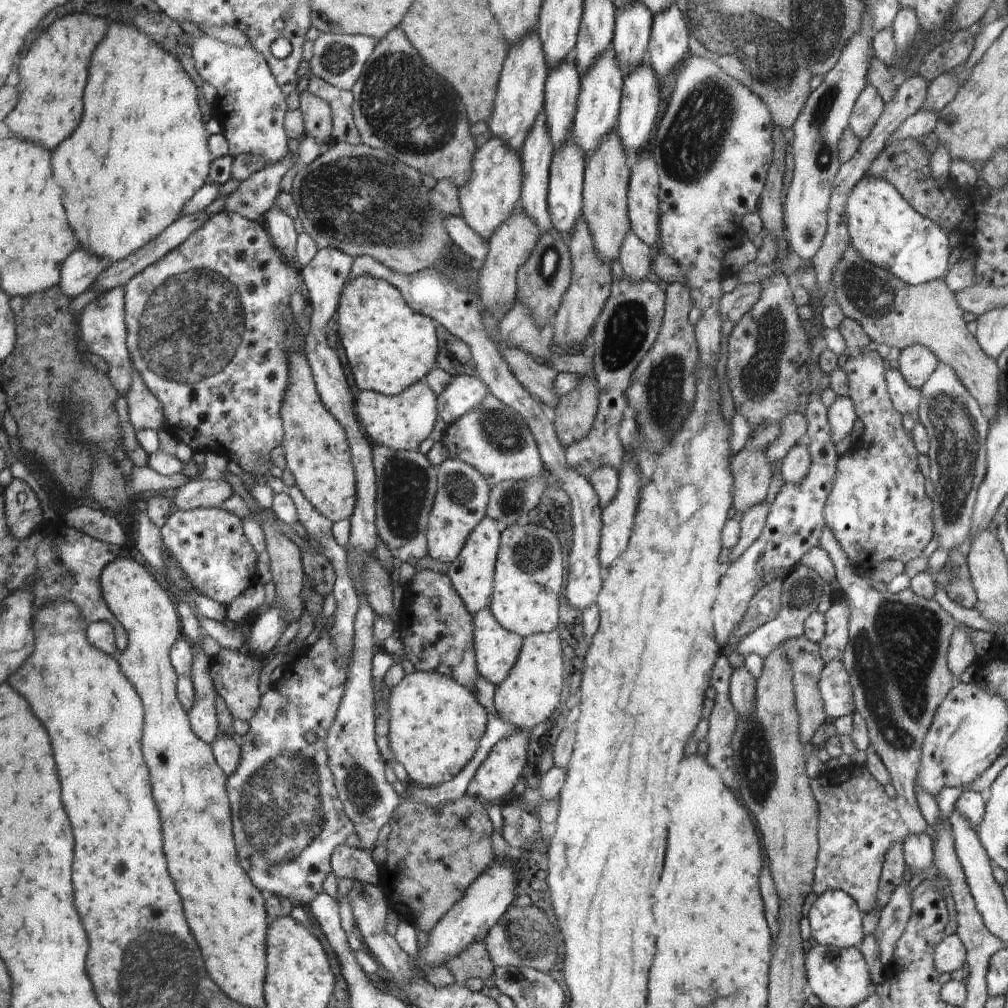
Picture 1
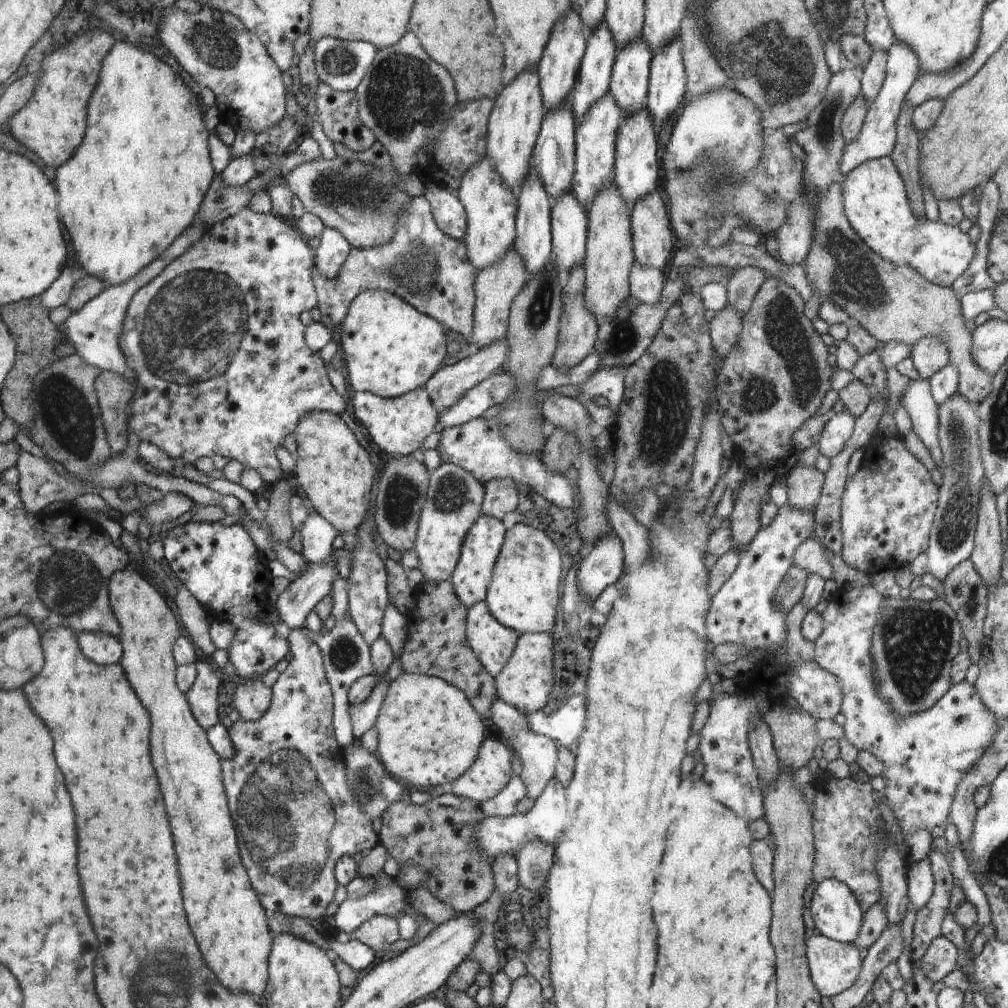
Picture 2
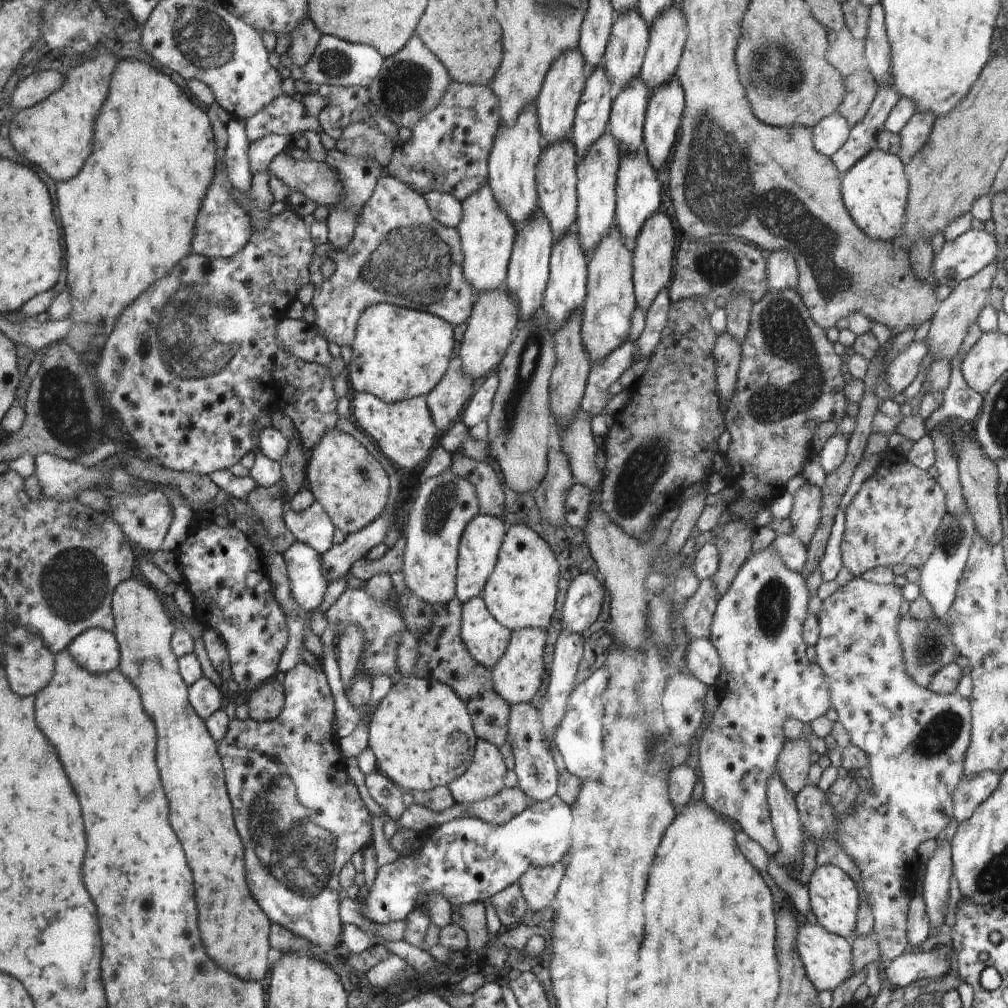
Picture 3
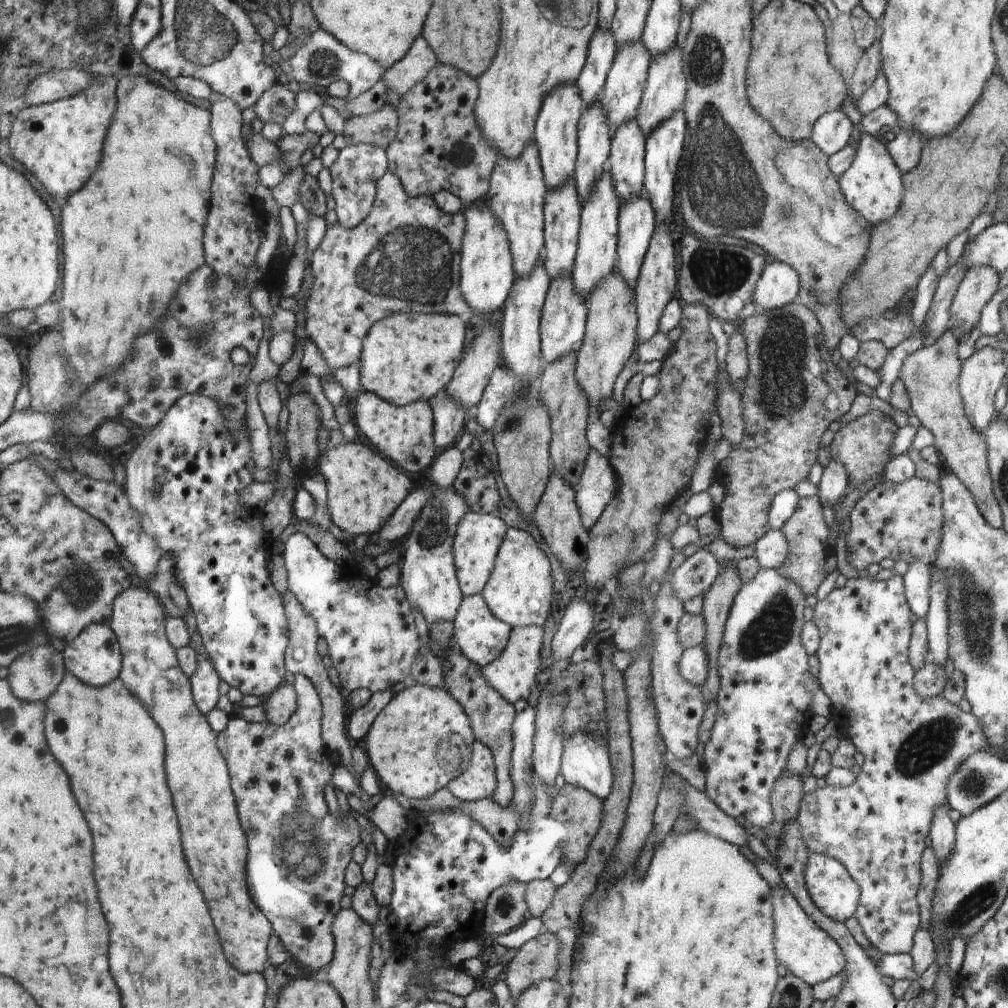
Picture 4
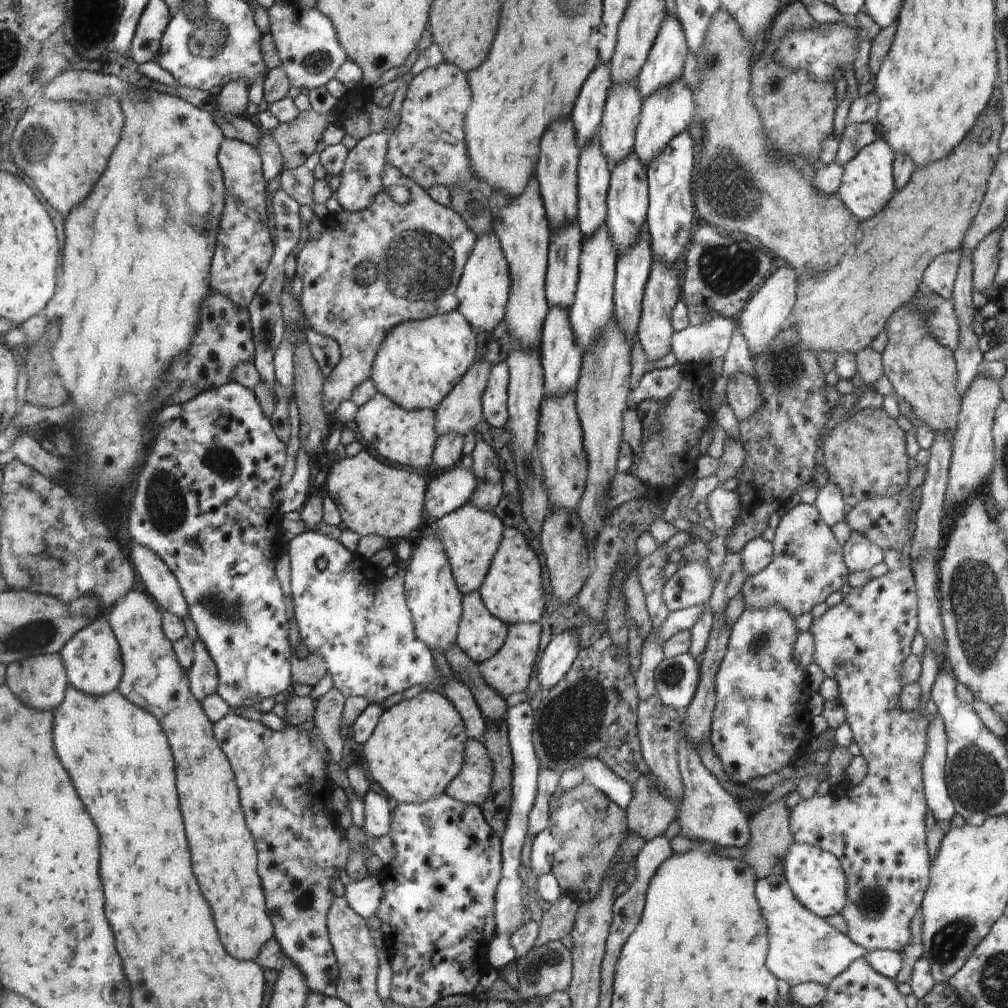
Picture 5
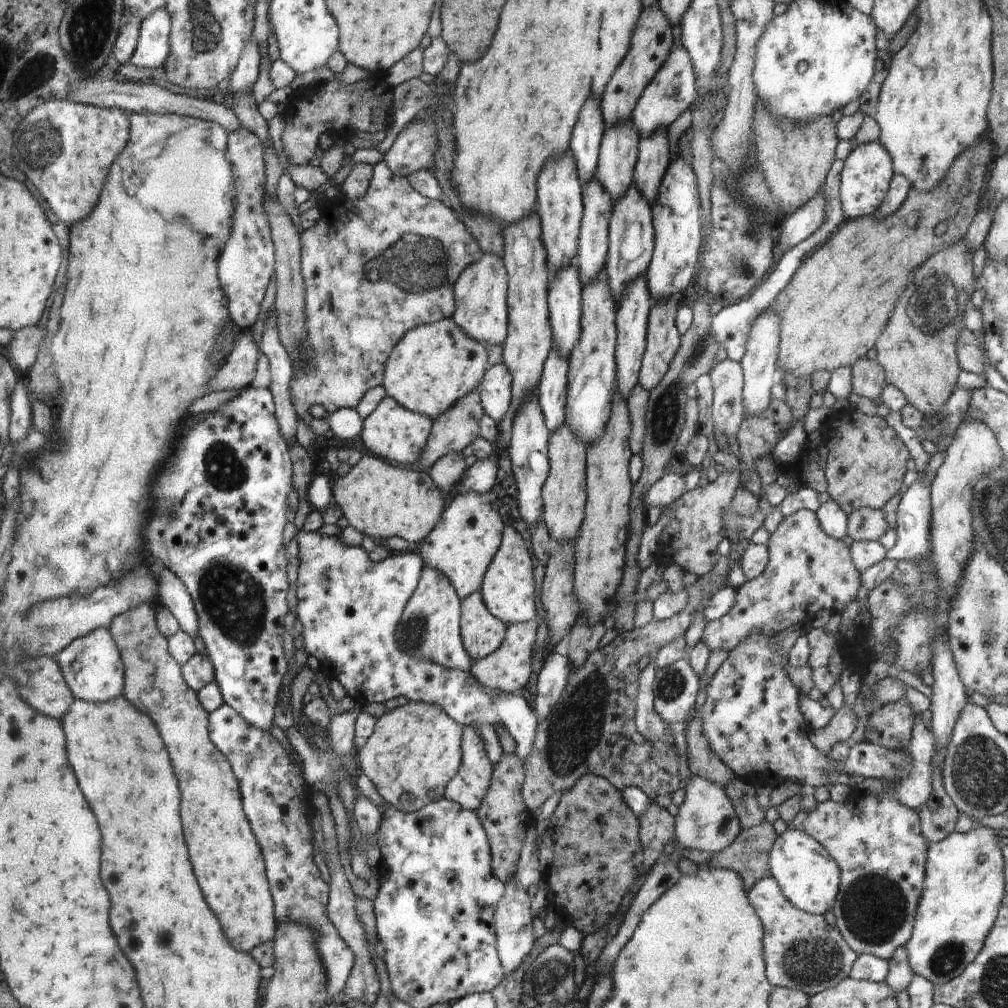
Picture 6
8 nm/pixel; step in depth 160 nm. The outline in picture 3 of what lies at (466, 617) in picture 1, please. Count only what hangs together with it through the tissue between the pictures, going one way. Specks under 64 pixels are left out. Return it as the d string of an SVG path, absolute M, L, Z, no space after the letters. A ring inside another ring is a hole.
M454 596L446 604L432 606L434 614L429 629L417 639L418 658L413 675L444 683L468 706L474 718L476 734L501 746L507 739L511 704L495 690L491 669L476 661L462 639L462 603Z

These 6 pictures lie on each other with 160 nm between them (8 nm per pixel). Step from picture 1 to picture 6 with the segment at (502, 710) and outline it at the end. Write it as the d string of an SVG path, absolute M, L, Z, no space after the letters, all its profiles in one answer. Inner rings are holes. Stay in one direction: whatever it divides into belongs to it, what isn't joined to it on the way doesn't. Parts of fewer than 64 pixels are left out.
M537 620L525 623L514 623L506 630L506 638L494 653L481 658L471 665L471 675L484 686L496 688L502 693L518 693L524 688L532 676L532 649L537 637Z

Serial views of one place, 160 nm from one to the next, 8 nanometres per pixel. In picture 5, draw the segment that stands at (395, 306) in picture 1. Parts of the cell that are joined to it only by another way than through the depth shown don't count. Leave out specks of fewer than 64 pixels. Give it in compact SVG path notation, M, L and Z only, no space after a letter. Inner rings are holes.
M459 311L424 320L402 322L380 346L371 380L377 393L384 394L403 410L435 410L463 380L476 356L476 334Z

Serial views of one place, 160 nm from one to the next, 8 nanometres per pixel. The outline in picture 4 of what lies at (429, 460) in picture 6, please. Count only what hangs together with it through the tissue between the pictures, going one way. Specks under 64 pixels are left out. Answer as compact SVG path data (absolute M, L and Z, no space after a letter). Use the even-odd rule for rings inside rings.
M486 325L479 335L471 340L464 358L455 370L446 395L452 395L461 402L465 412L471 413L483 398L491 374L502 364L498 332L492 325Z

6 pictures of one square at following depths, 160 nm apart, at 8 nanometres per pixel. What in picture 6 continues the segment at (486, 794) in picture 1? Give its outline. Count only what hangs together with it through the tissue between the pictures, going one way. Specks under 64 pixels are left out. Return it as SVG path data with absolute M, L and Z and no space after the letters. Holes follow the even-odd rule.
M472 726L464 733L464 770L452 777L452 786L448 786L448 799L459 803L465 809L478 811L486 799L487 790L494 776L494 766L483 738Z

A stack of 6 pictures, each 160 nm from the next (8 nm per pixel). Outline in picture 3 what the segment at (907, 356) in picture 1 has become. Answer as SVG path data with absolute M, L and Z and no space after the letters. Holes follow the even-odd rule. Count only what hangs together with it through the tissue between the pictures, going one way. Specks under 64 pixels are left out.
M994 260L990 265L986 265L974 277L970 277L966 281L959 282L952 293L939 304L938 312L936 312L932 321L930 321L930 330L927 334L927 350L934 356L936 361L944 359L951 361L959 352L962 341L968 332L969 326L977 320L980 311L988 303L990 294L990 286L992 280L996 276L996 263Z

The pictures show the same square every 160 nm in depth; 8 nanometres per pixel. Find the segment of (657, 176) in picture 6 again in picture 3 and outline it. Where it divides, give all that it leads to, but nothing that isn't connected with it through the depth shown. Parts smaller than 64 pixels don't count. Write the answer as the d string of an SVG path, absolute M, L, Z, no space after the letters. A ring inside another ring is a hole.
M672 3L657 16L657 19L653 20L650 26L650 44L647 46L643 66L639 72L643 76L643 81L647 84L650 94L657 86L662 86L664 83L671 81L672 77L676 77L675 72L682 60L683 48L687 44L688 37L685 12L676 3Z

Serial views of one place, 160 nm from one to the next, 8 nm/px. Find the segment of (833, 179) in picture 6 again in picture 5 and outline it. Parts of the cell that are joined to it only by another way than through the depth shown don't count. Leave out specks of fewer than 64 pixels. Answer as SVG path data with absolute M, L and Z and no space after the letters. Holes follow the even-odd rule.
M871 122L862 124L847 124L846 130L839 138L839 149L834 161L842 166L848 164L864 146L878 139L876 127ZM712 314L707 324L688 326L672 338L672 354L678 363L686 365L726 355L737 322L726 316Z

